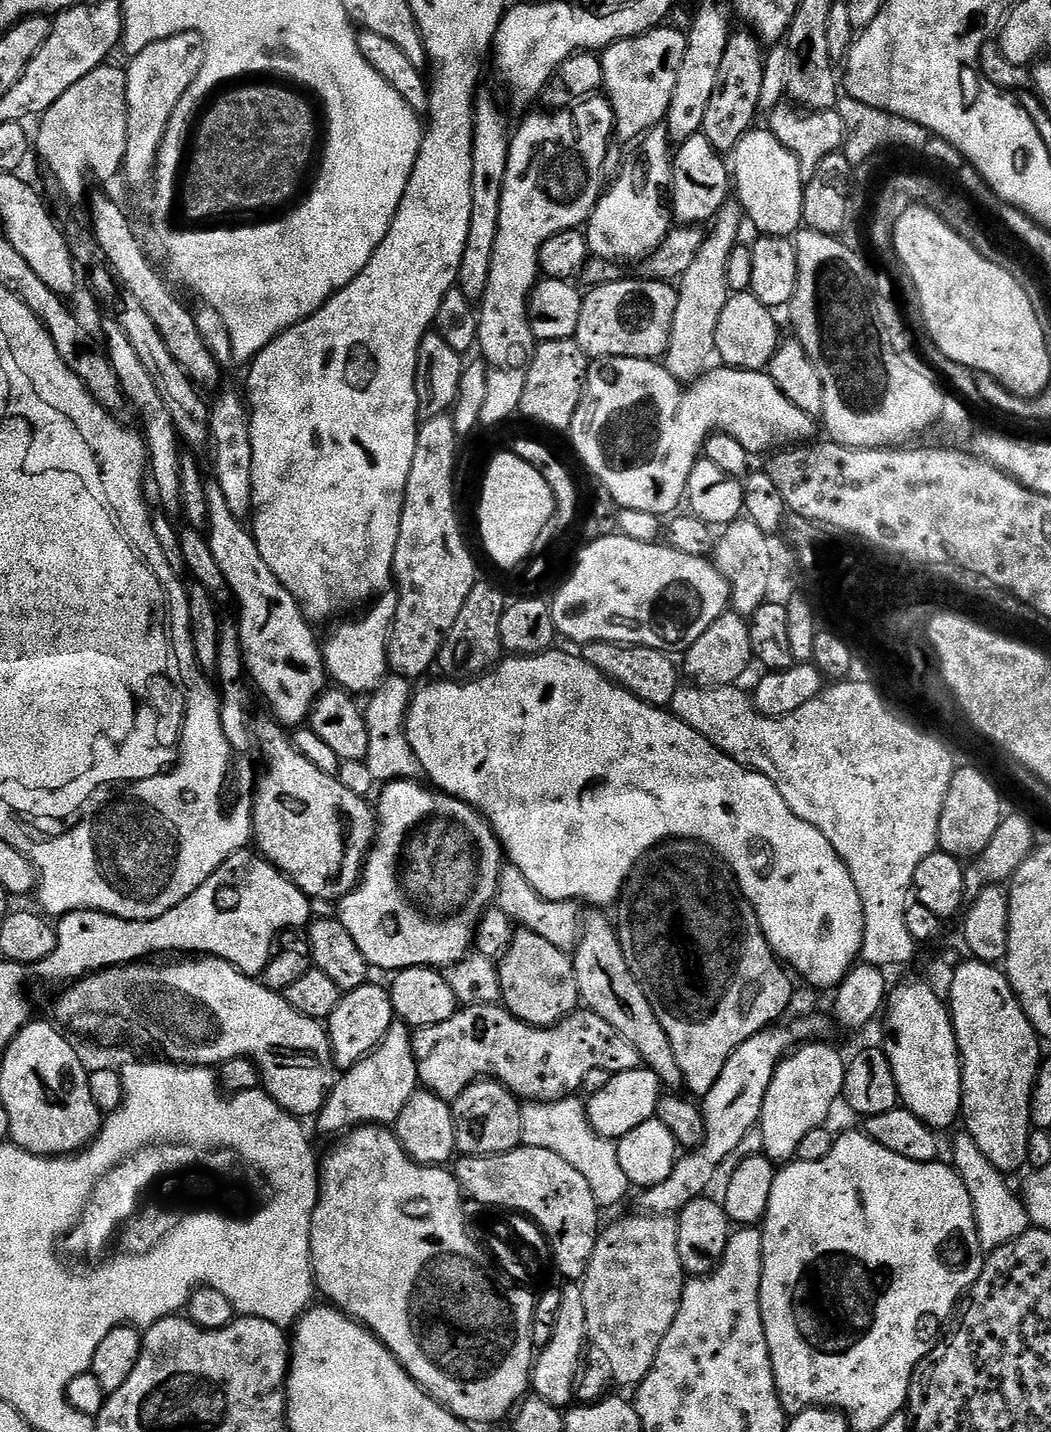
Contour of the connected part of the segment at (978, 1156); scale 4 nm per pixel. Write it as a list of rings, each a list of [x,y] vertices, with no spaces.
[[[960,1134],[953,1142],[950,1163],[962,1178],[962,1182],[966,1182],[966,1191],[970,1193],[981,1252],[993,1252],[995,1248],[1000,1248],[1006,1242],[1028,1231],[1030,1221],[1028,1211],[1024,1209],[1023,1199],[1017,1193],[1016,1196],[1012,1193],[1011,1186],[1004,1181],[1007,1180],[1005,1173],[990,1166],[990,1162],[986,1162],[986,1154],[982,1154],[982,1150],[974,1146],[974,1142],[967,1134]]]

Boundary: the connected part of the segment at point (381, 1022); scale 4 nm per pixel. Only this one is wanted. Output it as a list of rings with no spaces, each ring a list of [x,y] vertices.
[[[375,982],[358,986],[354,990],[343,993],[334,1006],[334,1014],[330,1014],[326,1021],[328,1041],[332,1043],[332,1062],[337,1069],[353,1068],[362,1058],[374,1051],[382,1042],[386,1030],[394,1023],[392,1010],[392,995],[387,987]]]

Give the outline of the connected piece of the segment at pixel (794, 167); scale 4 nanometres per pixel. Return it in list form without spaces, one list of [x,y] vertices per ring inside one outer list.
[[[753,130],[738,142],[730,156],[730,168],[734,173],[734,196],[740,199],[743,215],[765,236],[795,237],[801,231],[804,215],[805,181],[798,174],[798,162],[778,138],[767,130]]]

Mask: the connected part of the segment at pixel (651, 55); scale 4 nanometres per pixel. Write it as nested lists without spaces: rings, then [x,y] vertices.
[[[661,26],[641,36],[616,40],[603,49],[600,65],[604,71],[603,95],[612,107],[614,136],[617,141],[635,141],[667,117],[670,98],[674,98],[674,82],[687,35],[676,28]]]

